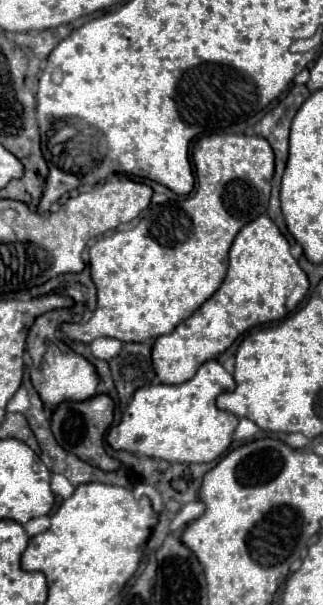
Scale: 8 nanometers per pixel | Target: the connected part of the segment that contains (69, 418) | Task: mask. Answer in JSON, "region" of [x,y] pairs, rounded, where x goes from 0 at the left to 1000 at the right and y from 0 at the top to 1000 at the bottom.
{"region":[[[294,653],[263,663],[195,663],[158,679],[158,712],[176,732],[232,749],[251,762],[307,772],[319,779],[350,779],[368,772],[368,762],[337,755],[319,742],[319,716],[350,699],[350,660],[337,653]]]}

